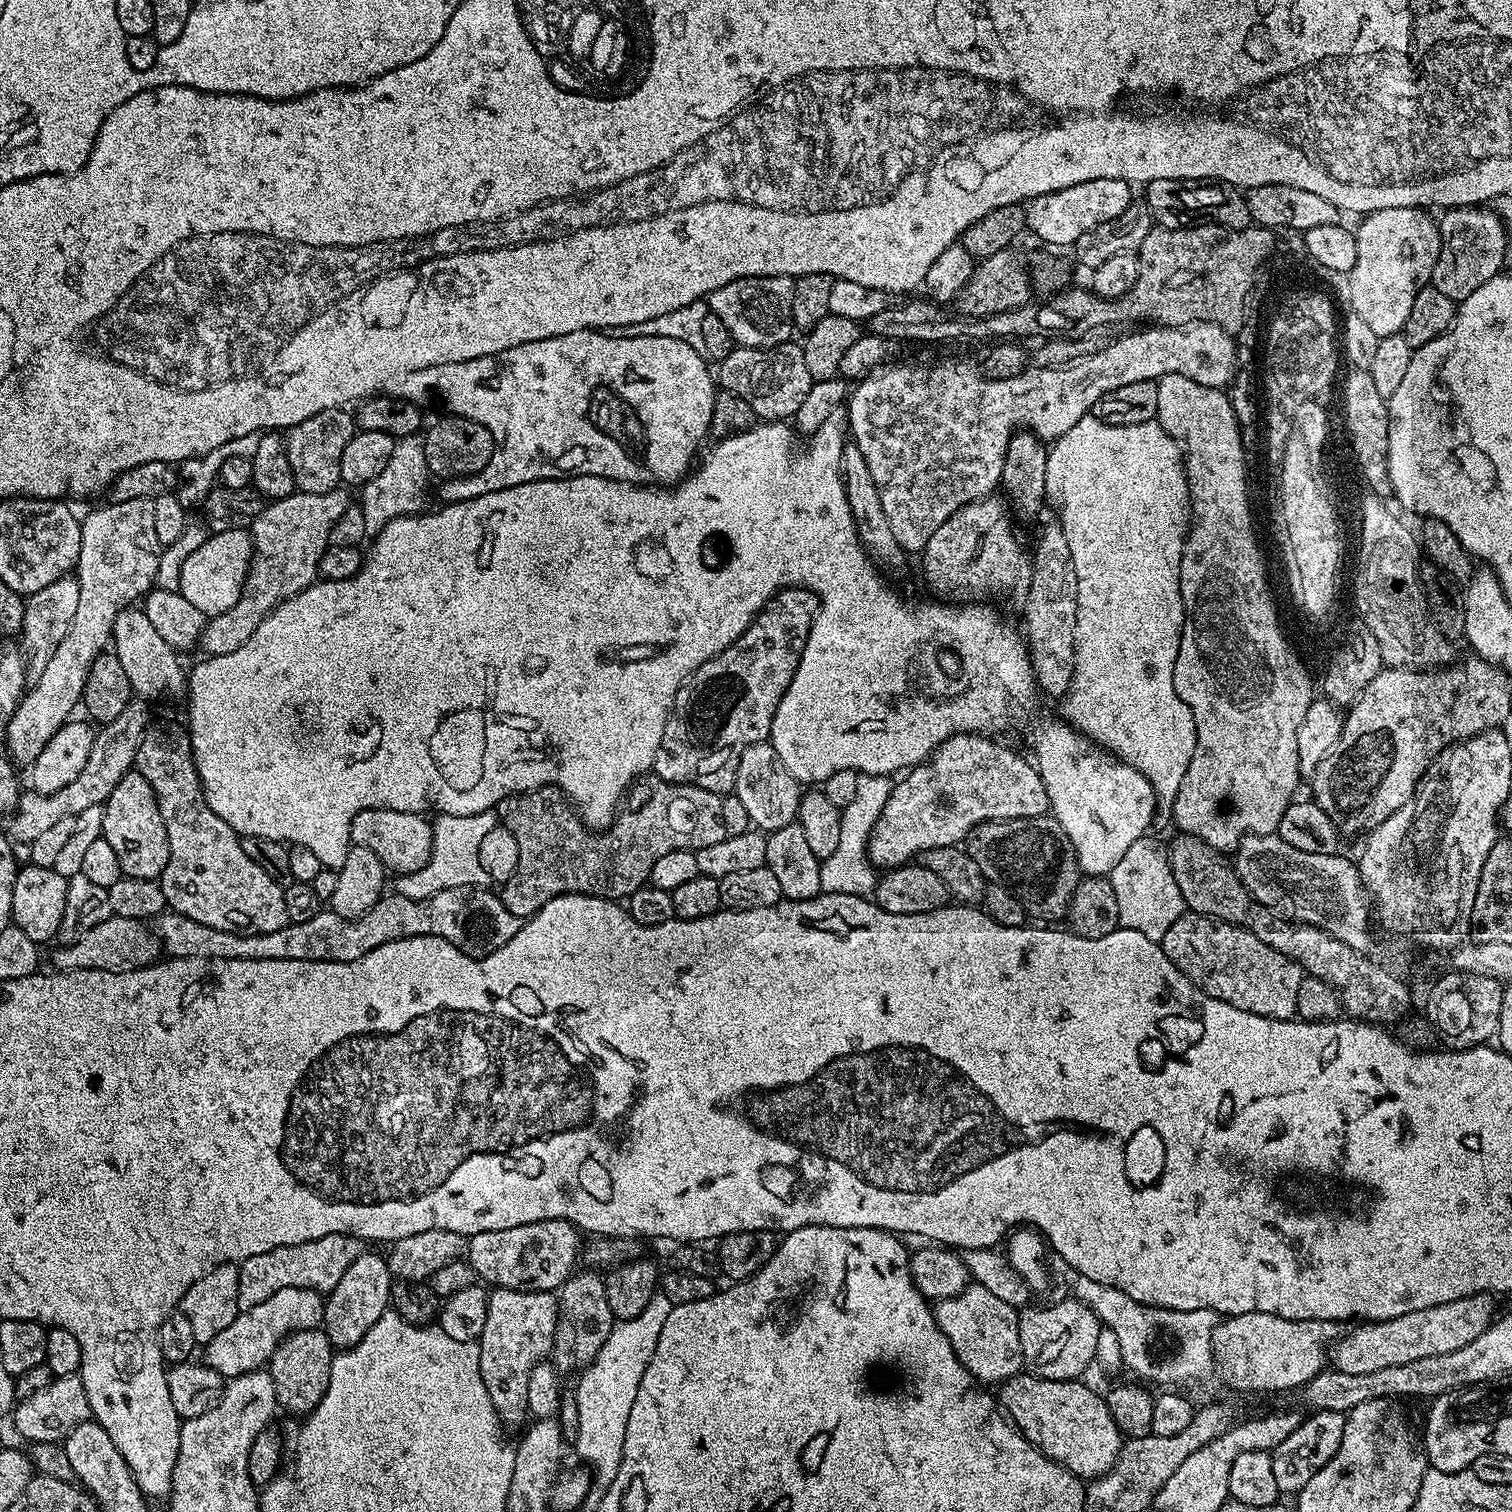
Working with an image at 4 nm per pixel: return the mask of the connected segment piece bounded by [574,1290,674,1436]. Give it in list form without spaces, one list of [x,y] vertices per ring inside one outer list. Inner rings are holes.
[[[657,1290],[642,1314],[613,1323],[606,1346],[598,1350],[591,1364],[583,1369],[580,1381],[574,1384],[578,1416],[584,1416],[584,1432],[620,1432],[620,1436],[626,1436],[626,1422],[630,1422],[630,1406],[634,1406],[638,1382],[646,1374],[654,1346],[658,1346],[658,1334],[662,1334],[662,1325],[670,1318],[673,1307],[670,1298]]]

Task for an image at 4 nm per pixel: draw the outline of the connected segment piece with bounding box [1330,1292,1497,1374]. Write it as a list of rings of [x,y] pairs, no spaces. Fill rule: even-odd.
[[[1479,1292],[1426,1310],[1414,1310],[1398,1318],[1361,1323],[1349,1336],[1341,1335],[1331,1345],[1331,1367],[1342,1370],[1342,1374],[1374,1374],[1374,1370],[1383,1370],[1385,1366],[1402,1366],[1417,1358],[1434,1358],[1434,1354],[1462,1350],[1462,1346],[1474,1342],[1474,1338],[1492,1324],[1497,1315],[1492,1300],[1495,1300],[1493,1293]]]

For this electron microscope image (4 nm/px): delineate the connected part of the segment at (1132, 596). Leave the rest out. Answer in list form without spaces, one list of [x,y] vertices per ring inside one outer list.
[[[1089,414],[1066,430],[1048,448],[1048,478],[1060,491],[1060,517],[1058,523],[1064,530],[1066,543],[1070,546],[1070,558],[1074,558],[1074,574],[1078,574],[1078,618],[1074,626],[1074,674],[1068,693],[1059,701],[1060,712],[1065,724],[1071,724],[1076,731],[1087,736],[1093,744],[1116,757],[1117,760],[1136,768],[1152,784],[1156,795],[1156,811],[1159,819],[1172,820],[1174,798],[1186,770],[1190,770],[1190,758],[1196,749],[1196,723],[1190,706],[1178,698],[1174,690],[1174,666],[1178,658],[1180,635],[1184,625],[1184,599],[1180,585],[1180,567],[1184,553],[1184,540],[1190,527],[1190,497],[1188,495],[1188,474],[1184,471],[1181,445],[1156,420],[1138,422],[1138,426],[1114,426]]]

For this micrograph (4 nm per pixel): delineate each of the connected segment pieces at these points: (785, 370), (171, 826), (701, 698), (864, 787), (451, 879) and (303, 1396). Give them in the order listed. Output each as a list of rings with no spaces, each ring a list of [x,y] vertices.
[[[789,342],[776,348],[733,347],[730,358],[719,361],[718,384],[725,392],[738,394],[764,422],[788,422],[806,399],[813,379],[806,370],[804,349],[799,343]]]
[[[149,723],[148,729],[142,734],[142,742],[138,742],[134,770],[142,774],[146,782],[150,782],[150,790],[154,790],[154,798],[158,802],[158,814],[162,814],[162,822],[166,822],[170,858],[158,881],[165,905],[186,918],[194,918],[194,922],[202,922],[202,926],[236,932],[240,936],[259,932],[270,934],[285,928],[289,922],[284,888],[246,855],[246,850],[242,850],[240,845],[241,837],[230,826],[226,826],[226,822],[222,822],[214,810],[210,810],[200,785],[200,776],[196,773],[192,743],[185,725]]]
[[[799,586],[783,588],[777,596],[767,600],[752,619],[752,625],[729,648],[698,666],[696,673],[676,691],[666,730],[662,730],[658,754],[652,763],[655,775],[671,784],[693,784],[711,792],[733,791],[744,748],[767,741],[772,735],[778,702],[782,702],[798,670],[798,662],[802,658],[802,650],[812,629],[812,619],[816,617],[817,607],[816,595],[808,589]]]
[[[858,775],[858,790],[855,797],[850,801],[850,806],[843,808],[840,814],[840,825],[842,830],[838,837],[838,846],[830,858],[823,860],[820,866],[820,890],[821,893],[833,892],[834,894],[850,894],[851,896],[871,897],[876,890],[878,879],[877,869],[868,858],[868,839],[882,814],[882,808],[890,798],[894,784],[887,776],[866,776]]]
[[[495,811],[479,812],[473,816],[437,815],[432,824],[432,856],[422,870],[397,879],[395,891],[406,898],[421,900],[454,886],[484,886],[489,883],[482,862],[478,862],[478,845],[485,834],[498,827]]]
[[[323,1327],[310,1330],[289,1332],[280,1345],[274,1350],[272,1359],[268,1361],[266,1370],[274,1378],[276,1403],[288,1412],[307,1414],[322,1402],[322,1394],[326,1394],[326,1386],[330,1386],[330,1366],[334,1349],[330,1338]]]

